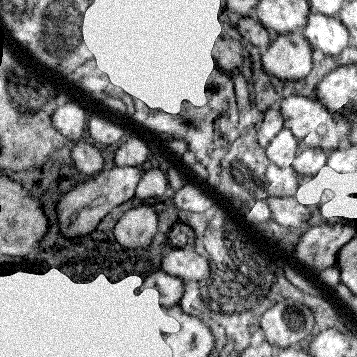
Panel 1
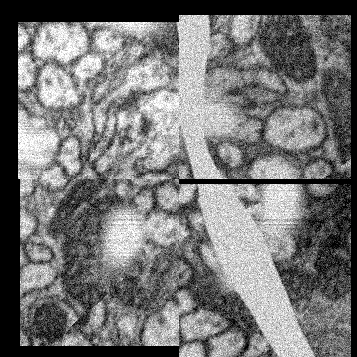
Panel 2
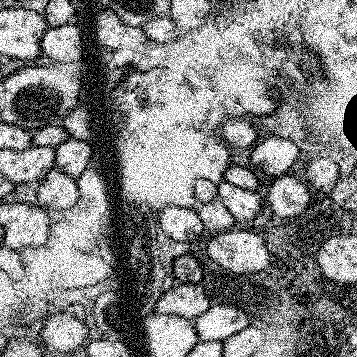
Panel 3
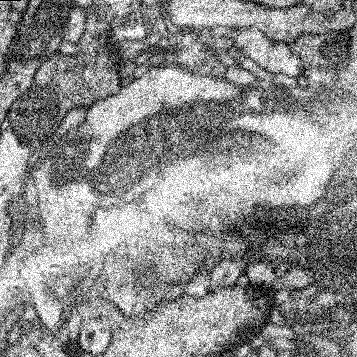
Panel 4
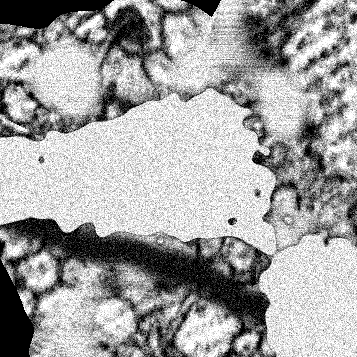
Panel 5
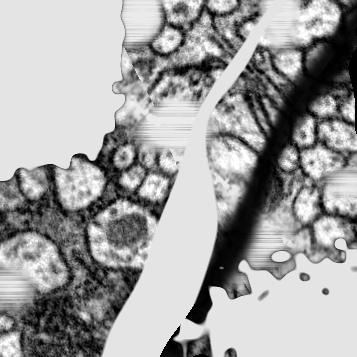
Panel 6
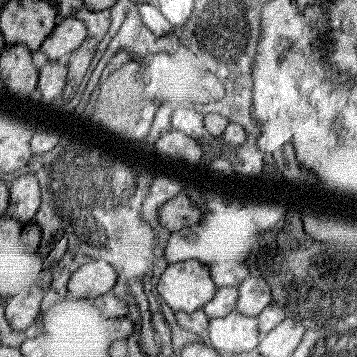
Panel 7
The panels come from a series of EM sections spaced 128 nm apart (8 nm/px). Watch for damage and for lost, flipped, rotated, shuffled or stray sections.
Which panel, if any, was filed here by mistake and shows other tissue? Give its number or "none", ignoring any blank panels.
4

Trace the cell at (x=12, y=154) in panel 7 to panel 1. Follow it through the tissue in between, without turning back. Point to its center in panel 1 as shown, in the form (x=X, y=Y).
(x=290, y=211)

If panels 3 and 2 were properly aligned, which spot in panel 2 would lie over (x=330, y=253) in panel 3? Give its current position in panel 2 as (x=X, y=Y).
(x=346, y=239)

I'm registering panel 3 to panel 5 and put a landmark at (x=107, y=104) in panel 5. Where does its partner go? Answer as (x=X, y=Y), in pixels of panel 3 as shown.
(x=132, y=61)

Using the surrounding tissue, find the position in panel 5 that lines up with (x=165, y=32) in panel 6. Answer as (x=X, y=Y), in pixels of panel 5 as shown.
(x=149, y=45)

